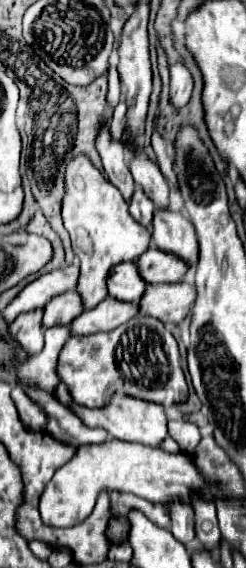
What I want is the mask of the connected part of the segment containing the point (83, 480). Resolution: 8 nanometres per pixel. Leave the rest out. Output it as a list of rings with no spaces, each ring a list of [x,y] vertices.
[[[106,441],[102,445],[80,447],[78,453],[54,473],[40,499],[40,515],[46,525],[74,527],[82,523],[94,509],[100,489],[134,493],[152,503],[192,503],[194,497],[204,501],[216,501],[210,493],[208,481],[196,469],[194,461],[186,453],[166,453],[164,449],[152,449],[140,443]]]

